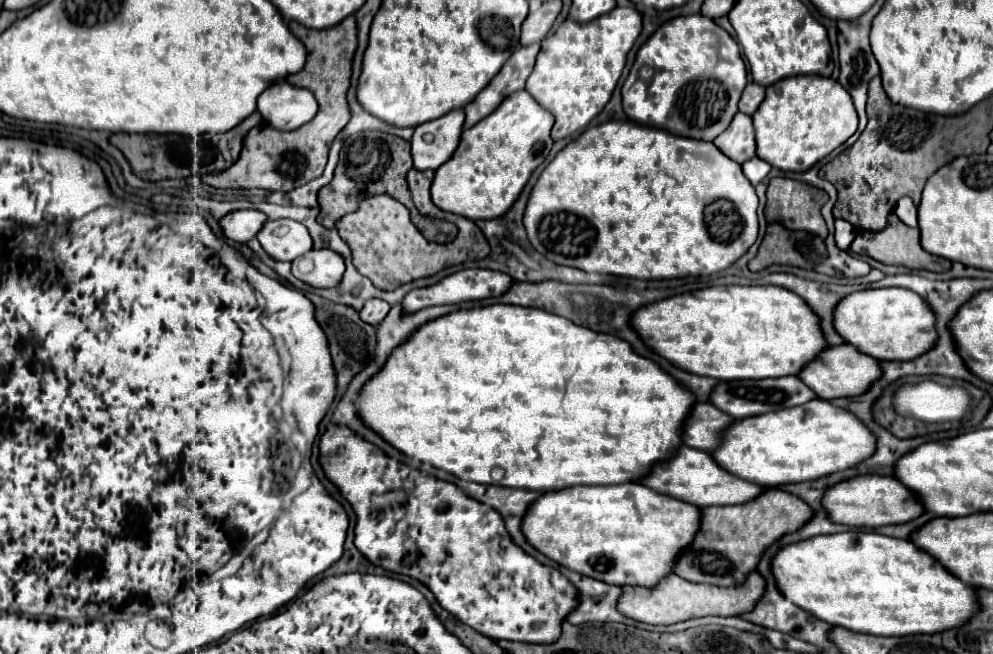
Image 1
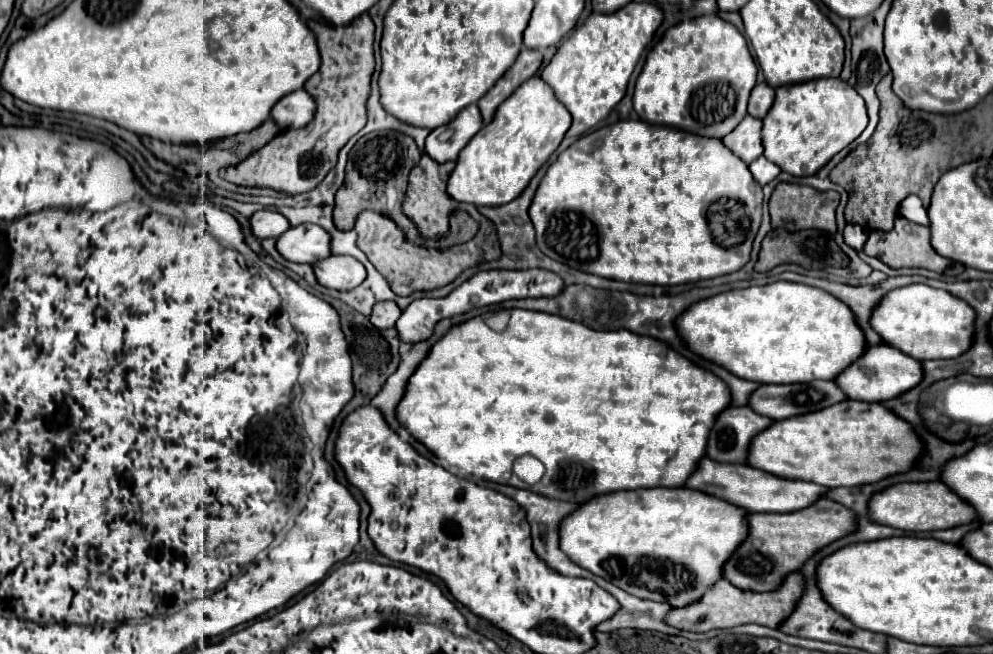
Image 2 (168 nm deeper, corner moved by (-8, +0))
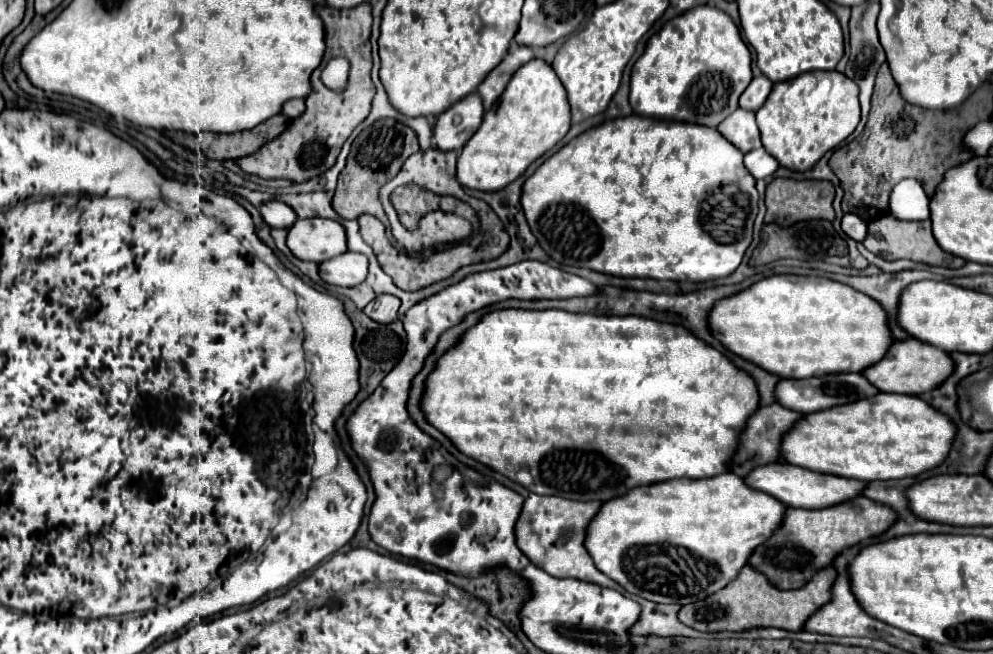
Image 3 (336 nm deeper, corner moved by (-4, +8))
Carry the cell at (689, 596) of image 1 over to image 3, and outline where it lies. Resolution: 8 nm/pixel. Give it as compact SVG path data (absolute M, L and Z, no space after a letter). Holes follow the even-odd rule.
M745 566L743 572L737 574L723 590L711 594L709 598L681 606L679 620L695 630L701 632L719 632L719 630L747 630L757 626L773 626L783 630L803 630L805 620L831 598L831 584L835 580L833 568L821 568L813 574L813 578L799 590L779 590L767 582L767 578L755 572L751 566ZM815 588L817 588L817 606L815 606Z

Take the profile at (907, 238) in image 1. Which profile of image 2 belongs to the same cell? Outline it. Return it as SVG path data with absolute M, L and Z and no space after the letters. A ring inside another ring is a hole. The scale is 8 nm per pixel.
M897 216L893 230L889 230L889 232L875 230L875 232L869 234L869 240L865 242L863 252L867 256L879 258L881 262L885 262L891 268L927 268L927 270L933 270L933 272L939 272L939 274L951 274L951 276L961 274L965 270L965 266L939 256L933 250L931 242L929 242L929 236L931 236L931 232L929 232L927 226L919 226L919 224L909 222L903 216Z

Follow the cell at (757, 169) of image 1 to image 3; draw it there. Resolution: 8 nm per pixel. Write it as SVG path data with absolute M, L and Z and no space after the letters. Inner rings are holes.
M757 148L757 150L751 150L745 154L745 166L759 180L759 178L773 176L779 162L771 154L767 154L765 148Z

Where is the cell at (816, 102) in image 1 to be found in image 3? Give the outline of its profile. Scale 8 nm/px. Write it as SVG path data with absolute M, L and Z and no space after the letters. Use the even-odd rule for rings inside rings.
M807 72L791 80L773 84L767 102L757 112L763 148L775 160L797 172L805 172L839 142L843 142L859 124L859 86L841 72Z

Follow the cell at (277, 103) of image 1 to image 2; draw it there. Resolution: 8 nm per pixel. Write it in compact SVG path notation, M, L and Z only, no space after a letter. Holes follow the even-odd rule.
M297 90L285 96L273 108L273 120L279 124L281 130L303 128L307 126L307 122L313 120L313 114L315 114L315 100L305 90Z

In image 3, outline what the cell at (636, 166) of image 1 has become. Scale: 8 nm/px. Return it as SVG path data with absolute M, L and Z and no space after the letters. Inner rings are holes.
M625 116L603 122L585 130L583 134L575 136L569 144L565 144L559 152L547 158L533 176L527 178L523 184L521 206L525 210L527 222L531 232L535 234L539 246L559 264L565 266L581 266L595 272L611 274L611 276L625 276L625 278L655 278L655 280L689 280L689 282L705 282L715 278L725 278L741 264L745 250L751 244L753 222L759 212L759 194L755 190L755 178L747 174L743 166L743 152L727 142L715 128L707 128L698 124L683 124L683 122L669 122L661 118L647 118L647 116Z

